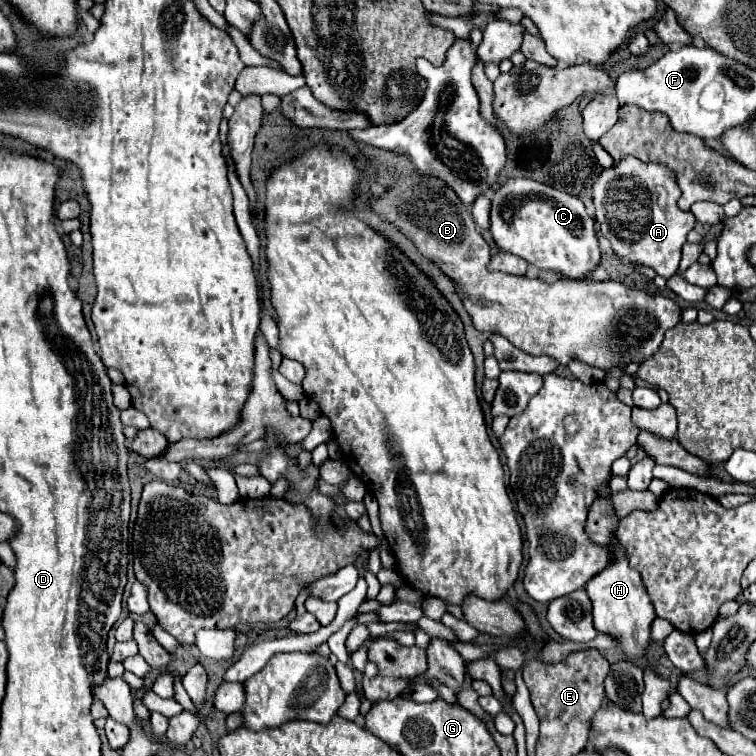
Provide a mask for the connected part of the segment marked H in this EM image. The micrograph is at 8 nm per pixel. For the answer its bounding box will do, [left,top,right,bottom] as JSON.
[585,540,655,660]

